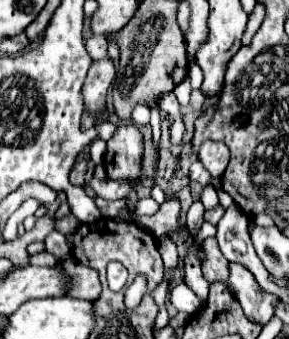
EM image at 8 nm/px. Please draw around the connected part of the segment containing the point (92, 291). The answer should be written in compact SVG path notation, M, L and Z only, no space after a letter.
M66 258L60 262L60 268L64 268L68 272L68 276L74 280L72 288L70 290L70 296L74 298L84 298L84 300L98 300L100 298L100 292L102 292L102 286L100 286L100 280L98 280L98 274L94 270L90 270L88 266L80 264L76 258Z

